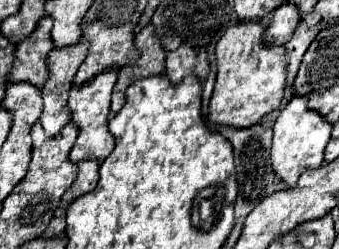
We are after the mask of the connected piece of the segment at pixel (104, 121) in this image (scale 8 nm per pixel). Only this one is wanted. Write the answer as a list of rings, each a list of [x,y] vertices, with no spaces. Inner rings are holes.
[[[113,66],[109,70],[99,72],[89,82],[71,88],[71,94],[69,94],[69,108],[73,110],[73,120],[71,122],[79,126],[77,142],[75,142],[75,146],[73,146],[71,154],[69,154],[69,158],[75,164],[81,162],[81,160],[105,160],[111,154],[111,150],[115,148],[115,138],[109,132],[107,124],[109,124],[111,92],[113,92],[113,86],[117,82],[117,72],[119,72],[119,66]]]

